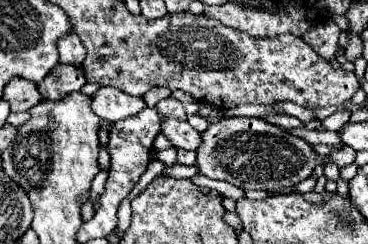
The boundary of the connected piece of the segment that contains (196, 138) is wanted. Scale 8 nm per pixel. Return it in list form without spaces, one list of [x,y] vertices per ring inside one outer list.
[[[161,117],[161,133],[175,145],[187,151],[195,151],[201,147],[201,133],[189,127],[187,121],[179,121],[173,117]]]

